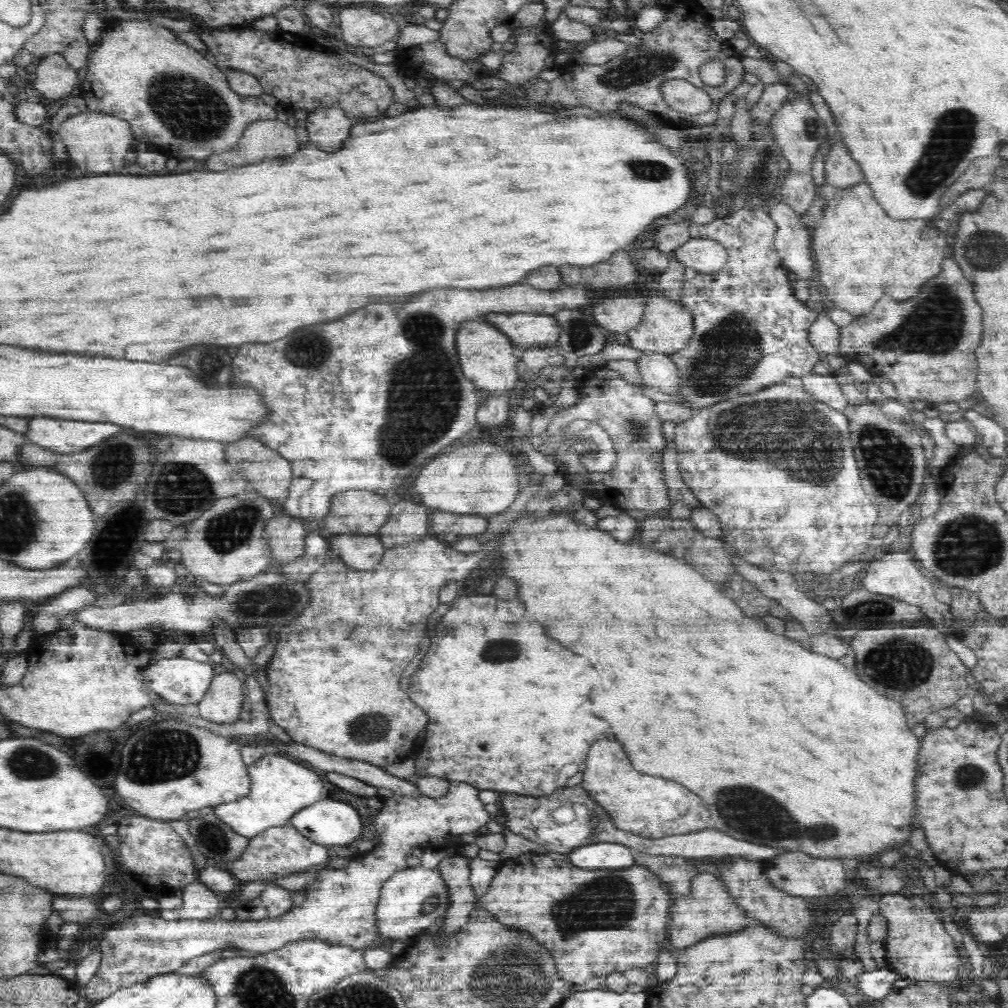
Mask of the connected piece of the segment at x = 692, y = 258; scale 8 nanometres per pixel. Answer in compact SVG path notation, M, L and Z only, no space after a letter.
M691 238L675 250L679 261L695 273L720 270L727 262L727 250L709 238Z

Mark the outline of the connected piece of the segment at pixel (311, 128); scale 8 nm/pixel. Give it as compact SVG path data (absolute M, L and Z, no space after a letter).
M320 106L308 111L308 116L303 123L308 133L309 142L320 142L320 148L340 148L352 124L356 121L348 118L343 108L336 106Z

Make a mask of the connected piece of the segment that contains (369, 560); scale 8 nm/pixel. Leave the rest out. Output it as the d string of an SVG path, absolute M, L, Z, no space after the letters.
M346 533L334 535L328 548L335 556L358 570L368 570L368 568L376 566L387 549L378 534Z

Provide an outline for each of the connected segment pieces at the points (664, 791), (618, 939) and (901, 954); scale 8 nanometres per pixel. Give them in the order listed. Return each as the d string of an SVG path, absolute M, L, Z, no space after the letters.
M598 740L596 744L592 744L584 764L586 766L582 770L580 782L582 790L590 800L604 808L612 824L619 830L630 830L640 836L658 839L673 833L685 834L713 828L710 812L700 796L672 780L646 776L634 770L618 742Z
M543 850L540 853L524 852L515 858L503 859L502 865L498 873L493 877L489 888L477 898L476 906L487 913L490 913L496 921L502 923L508 929L517 931L522 930L532 939L536 940L540 946L544 946L550 956L552 956L552 963L556 969L556 975L560 980L572 983L573 985L581 984L593 976L605 978L612 973L623 973L630 968L645 968L652 962L659 958L662 952L662 944L666 940L667 920L668 920L668 900L673 896L671 891L666 889L665 885L661 883L656 874L653 874L648 868L642 865L634 865L625 868L578 868L574 866L565 855L551 854L549 851Z
M886 892L877 902L879 913L886 919L886 938L883 941L886 950L886 964L895 970L900 977L917 981L932 981L934 983L953 981L960 968L959 952L953 943L952 937L946 933L942 920L938 919L933 907L925 902L925 897L915 894L910 898L897 892Z

